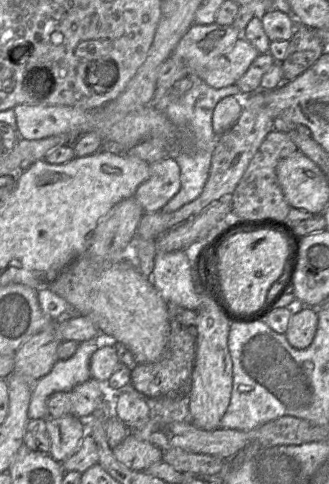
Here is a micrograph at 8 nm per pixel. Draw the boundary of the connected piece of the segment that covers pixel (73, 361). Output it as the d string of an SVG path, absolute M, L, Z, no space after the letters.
M95 337L80 342L72 357L58 360L51 371L33 385L28 409L30 420L52 418L48 417L48 398L55 392L72 391L75 386L91 379L90 359L99 348Z

